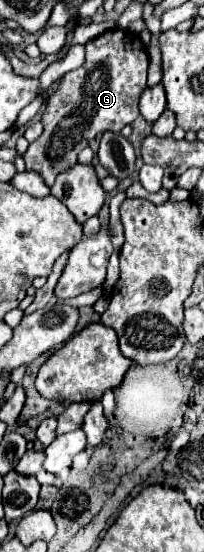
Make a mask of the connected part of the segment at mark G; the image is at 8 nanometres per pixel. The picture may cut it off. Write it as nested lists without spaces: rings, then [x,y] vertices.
[[[113,29],[105,31],[103,35],[97,35],[95,39],[87,41],[87,59],[83,67],[63,75],[61,87],[47,99],[47,107],[43,113],[43,135],[33,141],[23,155],[27,171],[35,171],[43,177],[47,187],[53,187],[53,181],[57,173],[63,173],[65,169],[71,169],[77,165],[77,155],[81,149],[89,145],[91,139],[95,139],[99,133],[113,129],[121,131],[125,125],[133,123],[139,117],[139,95],[147,85],[147,65],[149,65],[149,55],[145,45],[141,43],[139,35],[129,31],[129,29]]]

